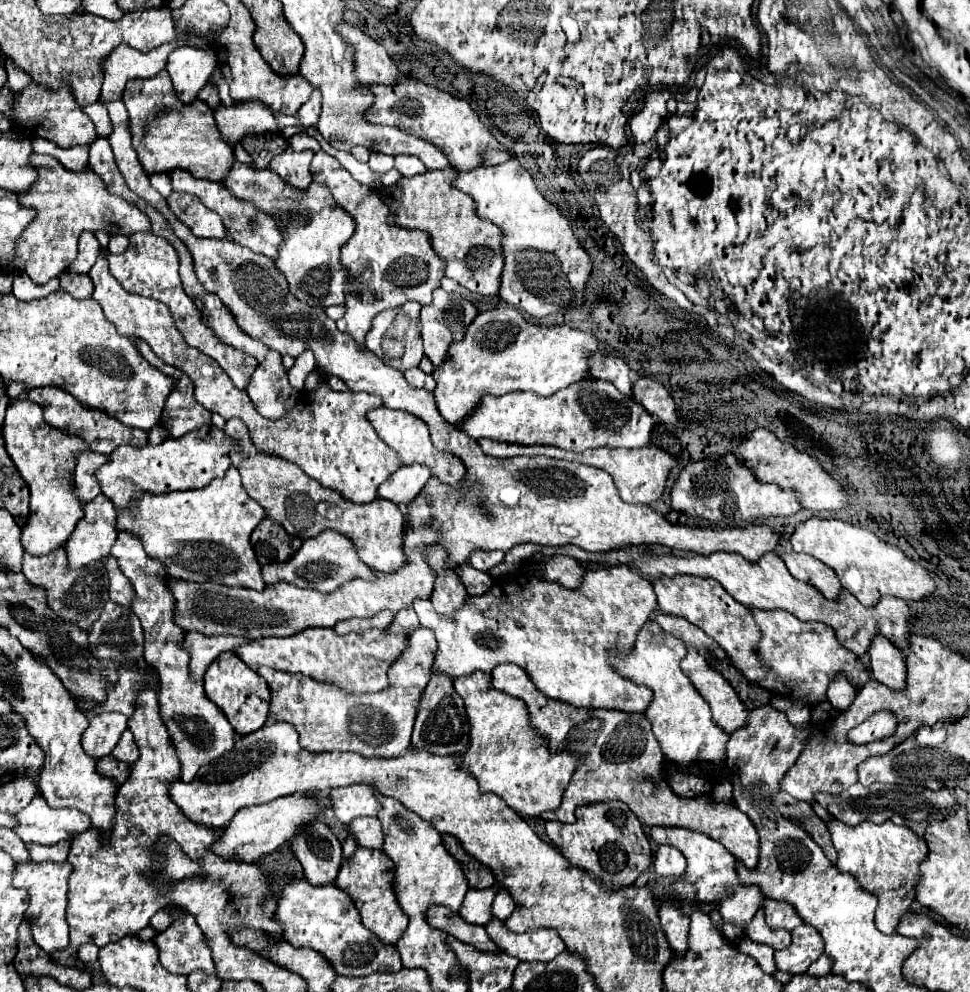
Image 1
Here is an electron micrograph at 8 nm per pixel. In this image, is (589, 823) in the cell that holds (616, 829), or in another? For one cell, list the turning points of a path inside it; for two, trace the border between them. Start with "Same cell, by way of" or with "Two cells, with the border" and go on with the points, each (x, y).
Same cell, by way of (602, 827)

